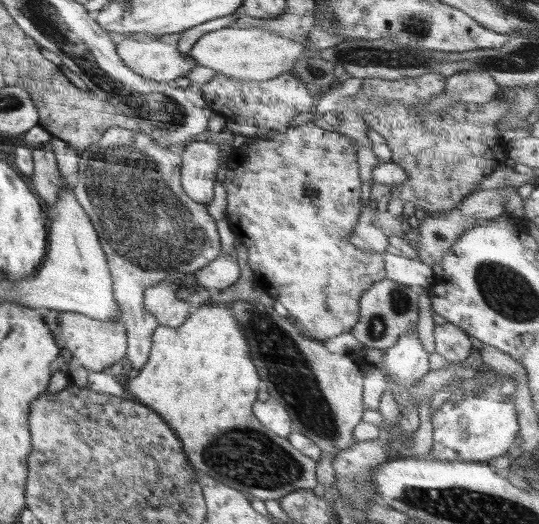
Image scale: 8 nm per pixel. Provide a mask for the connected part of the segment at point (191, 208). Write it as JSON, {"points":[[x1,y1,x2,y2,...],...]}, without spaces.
{"points":[[112,127,80,155,78,173,72,184,74,194,90,217,106,255,113,280,113,295,121,310,120,321,127,330,125,357,130,360,132,369,138,371,146,366,153,332,158,327,155,316,144,308,145,290,158,285,166,278,181,283,185,274,194,274,221,254,222,242,216,228,217,220,208,213,206,204,192,200,184,192,181,185,181,168,182,158,168,147,162,148,154,143,150,136]]}

